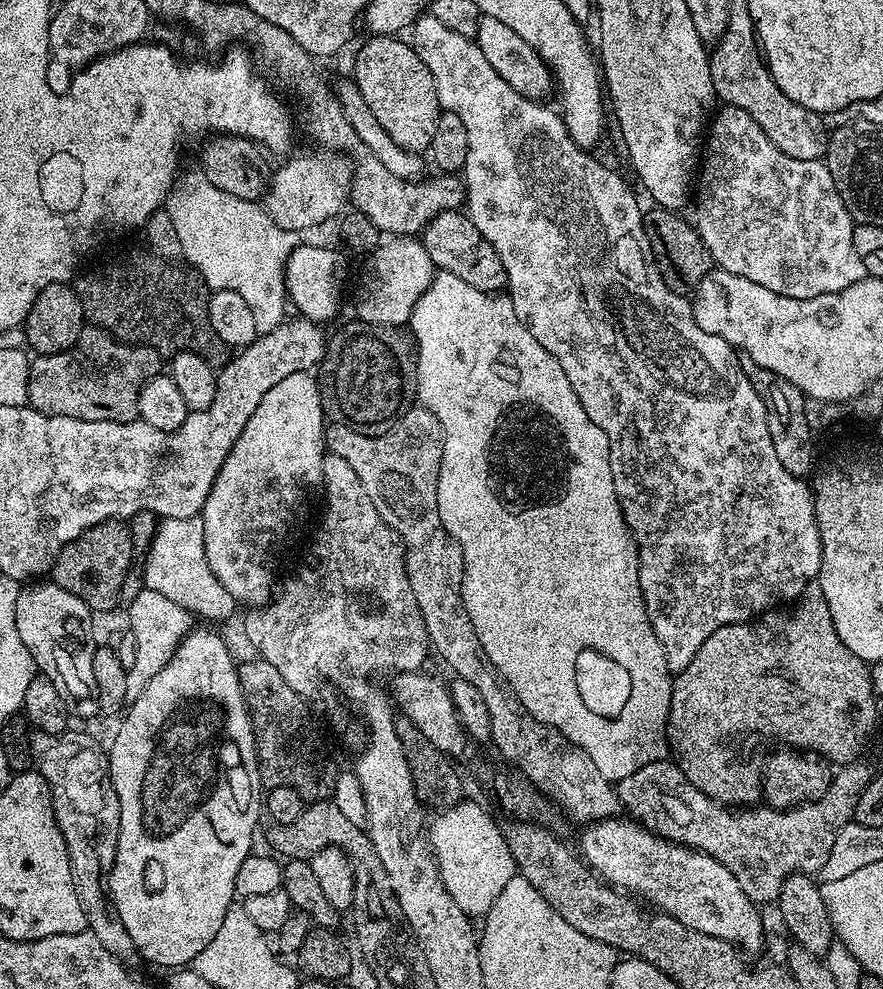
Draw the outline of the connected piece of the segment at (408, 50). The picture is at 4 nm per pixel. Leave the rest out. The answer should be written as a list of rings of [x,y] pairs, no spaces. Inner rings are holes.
[[[375,34],[367,38],[369,40],[356,52],[354,79],[362,98],[366,98],[366,106],[370,106],[370,114],[378,118],[382,130],[386,130],[386,134],[390,134],[390,138],[394,138],[398,146],[402,146],[408,152],[427,153],[432,146],[434,126],[438,126],[438,118],[442,111],[438,102],[438,90],[434,86],[434,74],[430,74],[426,62],[418,58],[418,54],[412,49],[407,39],[399,35],[378,36]]]

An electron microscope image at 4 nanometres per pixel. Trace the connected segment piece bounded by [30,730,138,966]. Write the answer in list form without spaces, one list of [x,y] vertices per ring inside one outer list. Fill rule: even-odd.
[[[75,730],[59,732],[59,734],[46,734],[45,732],[33,731],[30,739],[32,742],[32,764],[34,765],[35,771],[39,772],[42,779],[48,783],[48,789],[52,791],[52,809],[54,810],[54,818],[56,819],[58,830],[62,834],[62,842],[66,842],[66,854],[70,858],[70,874],[72,875],[72,881],[74,882],[74,890],[78,894],[78,906],[82,906],[82,914],[84,915],[84,923],[87,931],[92,932],[94,938],[98,938],[98,942],[102,942],[102,946],[106,946],[106,950],[110,950],[110,954],[114,954],[114,958],[118,958],[123,964],[129,966],[135,965],[134,962],[135,960],[138,960],[138,953],[134,946],[134,938],[130,938],[130,934],[126,934],[126,926],[122,926],[122,918],[119,916],[118,910],[112,905],[106,887],[106,877],[114,866],[114,858],[116,857],[116,851],[118,850],[120,799],[114,790],[114,786],[109,782],[108,758],[105,749],[103,747],[100,749],[100,744],[94,737],[87,736],[84,732],[75,732]]]

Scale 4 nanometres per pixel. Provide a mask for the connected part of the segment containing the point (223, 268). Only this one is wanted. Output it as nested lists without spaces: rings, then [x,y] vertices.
[[[185,171],[177,179],[166,201],[170,222],[174,222],[178,242],[182,242],[181,257],[199,271],[200,277],[208,283],[209,289],[229,288],[242,294],[246,306],[250,306],[254,314],[257,333],[263,334],[274,330],[284,323],[286,319],[284,307],[288,308],[290,304],[287,284],[284,281],[284,268],[291,252],[298,245],[297,233],[278,226],[278,222],[274,222],[274,218],[270,218],[268,211],[257,201],[234,198],[234,194],[226,194],[226,190],[218,190],[214,182],[204,177],[203,171],[195,171],[188,173]]]

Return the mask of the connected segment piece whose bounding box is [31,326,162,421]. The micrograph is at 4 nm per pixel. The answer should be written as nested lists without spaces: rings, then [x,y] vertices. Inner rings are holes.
[[[86,326],[80,331],[78,342],[60,352],[60,362],[70,370],[70,390],[66,390],[66,404],[52,408],[52,390],[48,388],[46,406],[38,406],[34,396],[31,407],[47,416],[65,416],[79,420],[134,420],[140,415],[138,402],[140,392],[147,380],[161,375],[160,360],[162,353],[145,344],[123,344],[104,328]],[[70,392],[70,398],[68,398]]]

